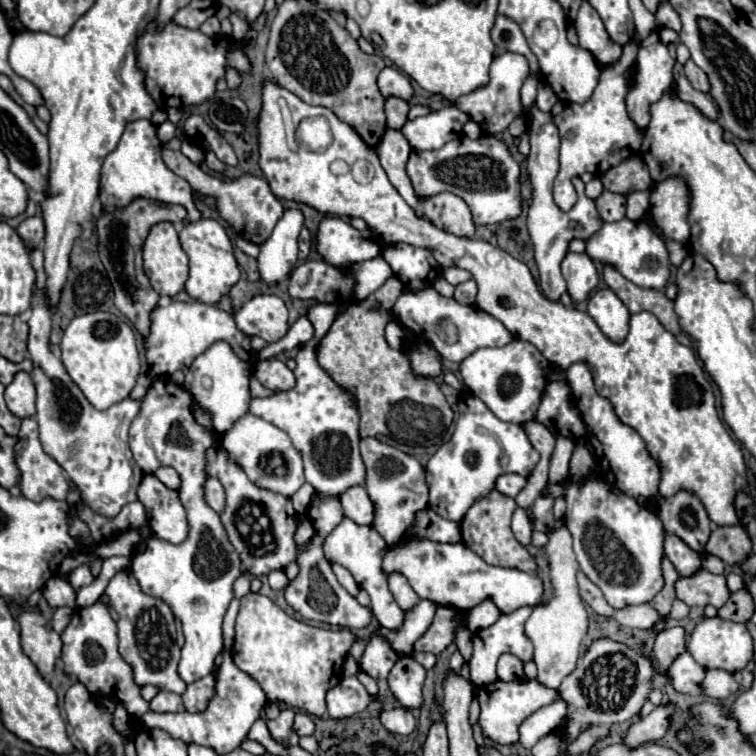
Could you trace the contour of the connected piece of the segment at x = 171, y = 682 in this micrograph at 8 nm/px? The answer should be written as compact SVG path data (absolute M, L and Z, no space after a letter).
M120 570L106 586L106 596L110 606L118 612L118 638L120 654L132 666L138 686L154 684L162 690L176 694L184 692L184 680L178 676L176 666L180 660L180 646L176 642L176 622L172 608L154 596L148 596L140 590L132 570Z

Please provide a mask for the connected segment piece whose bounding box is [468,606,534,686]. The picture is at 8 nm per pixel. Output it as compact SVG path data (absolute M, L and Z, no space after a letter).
M522 606L520 610L516 610L512 614L502 614L496 624L492 624L490 628L478 630L472 636L474 654L472 654L472 660L468 664L470 664L470 680L474 682L474 686L484 686L488 682L498 680L498 676L496 676L496 662L498 662L498 656L504 654L504 652L510 652L510 654L518 656L522 662L530 662L532 660L530 642L528 642L528 638L524 634L524 622L528 620L532 610L534 610L532 606Z

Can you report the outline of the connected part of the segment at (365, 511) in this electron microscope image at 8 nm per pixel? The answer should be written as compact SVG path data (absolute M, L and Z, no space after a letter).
M350 486L344 494L340 494L340 502L344 508L344 516L360 524L372 524L372 502L364 486Z

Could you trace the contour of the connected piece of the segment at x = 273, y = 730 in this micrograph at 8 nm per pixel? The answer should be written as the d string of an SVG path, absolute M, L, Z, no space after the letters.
M286 708L286 710L280 712L278 718L266 720L266 726L268 726L268 730L270 730L270 736L272 736L276 742L280 742L282 746L286 746L286 748L298 744L298 734L296 734L294 728L292 728L294 716L296 716L294 710Z

